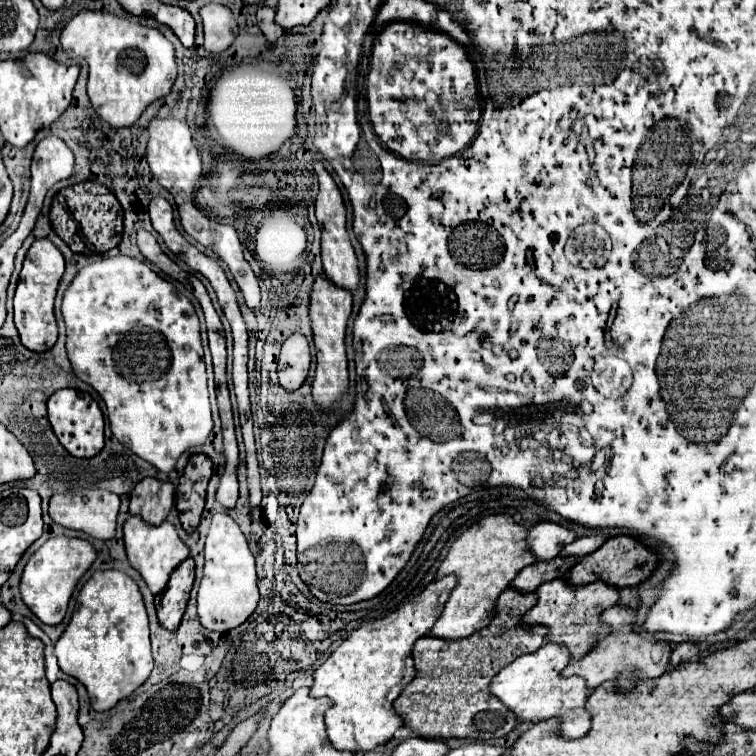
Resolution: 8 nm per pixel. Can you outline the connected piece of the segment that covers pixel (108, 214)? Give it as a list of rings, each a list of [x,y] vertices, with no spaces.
[[[84,181],[58,191],[50,209],[50,223],[56,235],[82,255],[100,255],[116,247],[122,239],[122,207],[118,199],[100,183]]]

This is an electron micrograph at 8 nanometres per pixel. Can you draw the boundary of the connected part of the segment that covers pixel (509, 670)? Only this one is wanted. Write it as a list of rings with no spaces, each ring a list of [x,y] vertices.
[[[546,643],[538,651],[514,659],[500,673],[496,673],[492,677],[490,691],[504,703],[504,707],[508,707],[516,715],[518,723],[534,723],[534,721],[556,717],[560,719],[558,723],[560,737],[568,741],[578,739],[586,735],[590,729],[590,715],[584,713],[588,687],[580,677],[564,679],[560,675],[560,671],[568,665],[568,661],[570,655],[566,647],[558,643]]]

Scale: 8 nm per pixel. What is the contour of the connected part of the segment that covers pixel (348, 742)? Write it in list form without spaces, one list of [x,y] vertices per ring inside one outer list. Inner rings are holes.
[[[454,575],[432,581],[420,595],[416,595],[400,609],[354,629],[314,671],[314,685],[310,687],[310,695],[332,699],[332,707],[324,713],[324,723],[334,749],[350,753],[372,751],[374,747],[392,739],[396,729],[402,725],[402,717],[394,713],[392,701],[414,677],[410,655],[412,645],[440,617],[448,593],[454,585]]]

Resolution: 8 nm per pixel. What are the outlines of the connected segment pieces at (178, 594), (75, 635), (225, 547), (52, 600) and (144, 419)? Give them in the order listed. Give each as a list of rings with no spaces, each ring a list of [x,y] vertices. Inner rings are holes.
[[[188,557],[174,569],[166,589],[158,595],[158,601],[156,601],[158,621],[168,631],[178,629],[188,603],[192,583],[194,583],[194,559]]]
[[[108,569],[108,571],[96,571],[86,585],[82,587],[78,595],[78,609],[72,613],[72,619],[54,645],[54,655],[58,657],[58,665],[66,675],[76,677],[90,695],[90,705],[94,711],[108,711],[112,709],[120,699],[128,697],[136,687],[140,687],[152,667],[152,653],[150,653],[150,637],[148,637],[148,615],[144,609],[144,601],[140,595],[140,589],[134,579],[130,579],[126,573]]]
[[[216,513],[210,523],[204,549],[206,565],[204,577],[198,589],[198,617],[208,631],[228,631],[244,623],[258,605],[258,585],[254,555],[248,549],[246,537],[242,535],[236,521],[226,513]]]
[[[76,537],[48,539],[38,551],[32,553],[32,557],[24,567],[22,581],[20,581],[20,593],[24,603],[42,623],[58,625],[66,615],[68,601],[72,597],[72,591],[76,589],[76,583],[90,569],[94,559],[96,559],[94,547],[84,539],[76,539]]]
[[[108,257],[102,261],[96,261],[84,269],[78,271],[78,275],[74,277],[74,281],[70,283],[70,287],[64,293],[64,301],[62,301],[62,315],[66,321],[66,351],[68,351],[68,359],[72,363],[72,369],[76,373],[76,377],[80,377],[82,381],[86,381],[88,385],[92,385],[100,397],[104,399],[106,407],[108,407],[108,421],[110,421],[110,429],[114,433],[114,437],[126,445],[128,449],[132,449],[138,457],[142,457],[144,461],[156,465],[160,471],[168,473],[174,469],[176,459],[190,447],[202,445],[210,431],[212,431],[212,415],[210,415],[210,403],[208,403],[208,389],[206,389],[206,367],[204,367],[204,359],[202,359],[202,343],[200,337],[200,325],[198,325],[198,315],[192,307],[192,303],[180,295],[172,283],[168,283],[166,279],[162,279],[158,273],[154,273],[146,263],[132,259],[132,257]]]

